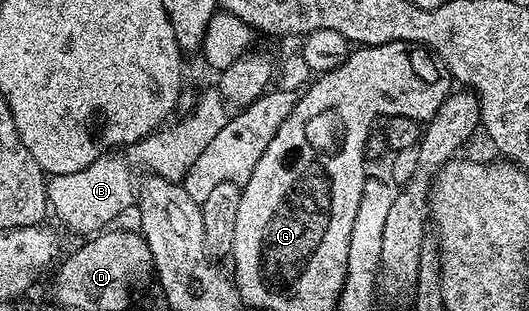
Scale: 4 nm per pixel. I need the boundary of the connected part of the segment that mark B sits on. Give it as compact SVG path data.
M100 157L92 161L84 169L67 175L52 175L46 180L46 196L50 202L49 210L66 227L79 231L82 237L90 237L103 229L109 228L113 219L118 219L126 210L133 208L136 203L136 181L130 176L130 167L122 159L106 159Z

